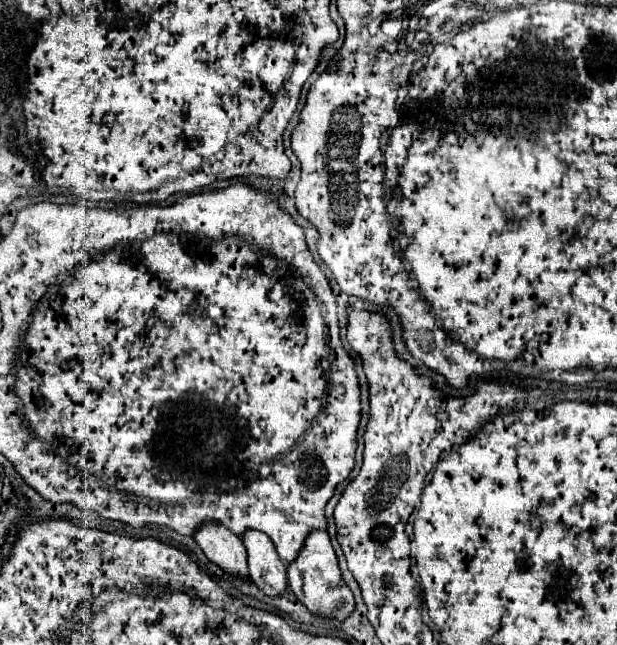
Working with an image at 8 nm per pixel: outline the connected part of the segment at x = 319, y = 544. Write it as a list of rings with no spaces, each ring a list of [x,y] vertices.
[[[315,530],[307,536],[305,546],[301,548],[297,560],[291,566],[287,566],[287,576],[289,576],[289,588],[307,606],[311,614],[319,618],[337,618],[339,622],[347,620],[353,614],[355,600],[353,600],[351,590],[341,578],[337,556],[333,552],[327,532]]]

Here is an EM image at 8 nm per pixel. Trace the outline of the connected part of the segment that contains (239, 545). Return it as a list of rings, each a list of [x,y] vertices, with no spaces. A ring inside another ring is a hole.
[[[209,522],[203,524],[193,538],[213,564],[217,564],[221,570],[225,570],[231,576],[249,580],[247,550],[239,536],[231,534],[225,526]]]

